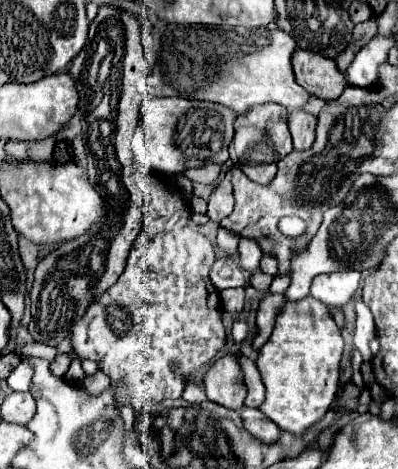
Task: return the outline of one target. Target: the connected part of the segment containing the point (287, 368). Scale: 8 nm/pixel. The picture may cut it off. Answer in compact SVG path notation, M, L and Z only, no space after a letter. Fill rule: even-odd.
M314 297L286 301L276 317L270 339L258 351L258 371L266 385L262 413L282 431L302 435L328 411L338 391L344 339L328 307Z

